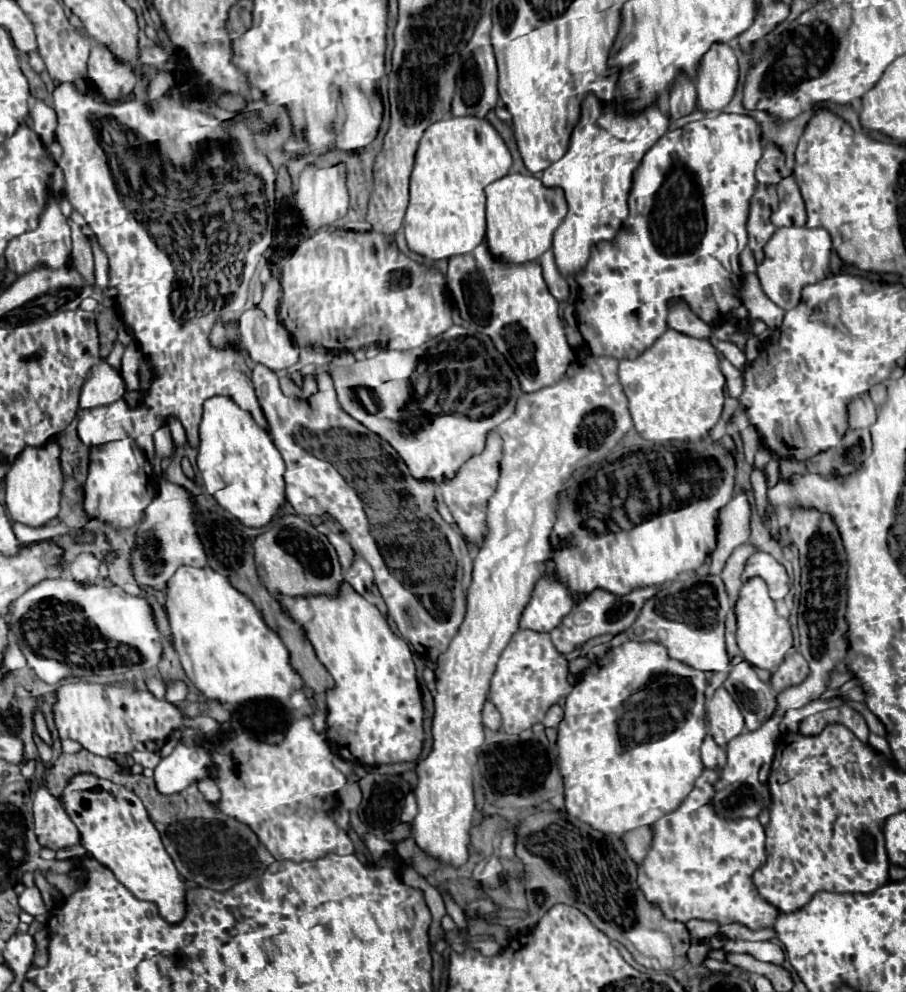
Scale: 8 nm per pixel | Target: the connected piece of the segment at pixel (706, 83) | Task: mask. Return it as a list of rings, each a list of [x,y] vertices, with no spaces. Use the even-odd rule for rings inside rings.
[[[712,45],[702,57],[696,77],[698,109],[704,113],[722,111],[736,89],[738,63],[728,45]]]

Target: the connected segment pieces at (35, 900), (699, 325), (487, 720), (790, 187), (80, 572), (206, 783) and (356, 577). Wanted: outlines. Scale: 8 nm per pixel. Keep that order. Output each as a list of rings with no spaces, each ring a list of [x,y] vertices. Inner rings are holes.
[[[36,885],[34,887],[26,887],[24,893],[18,897],[18,901],[20,901],[22,911],[26,911],[26,913],[30,913],[34,917],[46,913],[46,907],[42,903],[42,897],[40,897],[40,891],[38,891]]]
[[[670,301],[668,327],[696,339],[710,339],[712,333],[712,329],[702,319],[698,319],[684,301]]]
[[[486,701],[486,705],[484,705],[482,723],[484,723],[484,727],[488,727],[492,731],[500,731],[500,727],[502,727],[502,717],[500,717],[498,709],[494,709],[494,705],[490,701]]]
[[[786,177],[776,185],[776,189],[778,189],[780,205],[770,215],[770,221],[776,227],[786,227],[786,225],[802,227],[806,223],[806,209],[796,181],[792,177]]]
[[[80,553],[72,565],[68,565],[70,575],[80,583],[96,583],[98,581],[98,559],[92,553]]]
[[[210,777],[200,779],[200,781],[198,781],[198,789],[202,791],[202,795],[204,795],[210,803],[218,803],[218,801],[220,801],[220,789],[216,787],[216,783],[214,783]]]
[[[356,557],[356,559],[354,559],[354,563],[352,563],[352,567],[350,567],[350,571],[346,573],[344,579],[346,579],[360,595],[362,595],[364,591],[368,591],[368,589],[372,587],[372,583],[374,583],[372,569],[370,569],[370,565],[368,565],[362,557]]]

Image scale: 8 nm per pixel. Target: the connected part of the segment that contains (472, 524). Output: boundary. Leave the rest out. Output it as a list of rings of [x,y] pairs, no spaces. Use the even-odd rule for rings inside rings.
[[[490,431],[488,441],[486,441],[486,449],[480,455],[470,457],[458,469],[454,481],[444,481],[440,485],[442,495],[444,495],[444,503],[448,505],[458,529],[474,545],[480,545],[486,535],[486,507],[488,507],[488,499],[494,495],[494,489],[498,483],[498,473],[500,473],[498,457],[500,455],[502,455],[502,439],[496,431]]]

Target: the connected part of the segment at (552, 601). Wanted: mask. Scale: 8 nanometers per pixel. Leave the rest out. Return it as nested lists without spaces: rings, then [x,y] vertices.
[[[540,577],[532,599],[520,617],[520,629],[548,633],[560,625],[572,607],[574,599],[560,581],[552,577]]]

